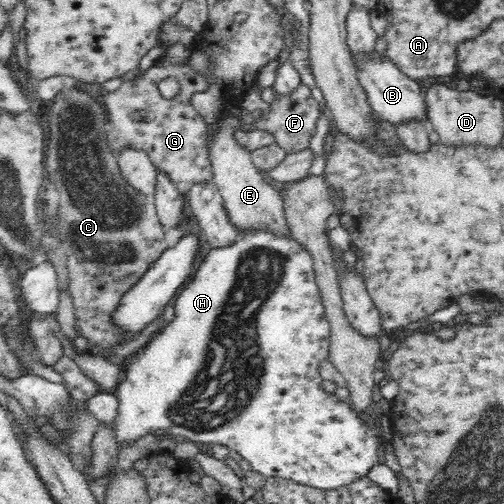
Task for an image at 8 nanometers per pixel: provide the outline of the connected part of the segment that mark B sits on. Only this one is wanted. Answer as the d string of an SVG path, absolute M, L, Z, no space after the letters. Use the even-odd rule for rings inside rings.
M351 49L351 64L355 68L355 81L366 96L367 103L374 112L397 127L400 121L406 119L422 119L426 122L423 92L416 81L403 75L402 71L392 63L392 60L380 52L355 53Z

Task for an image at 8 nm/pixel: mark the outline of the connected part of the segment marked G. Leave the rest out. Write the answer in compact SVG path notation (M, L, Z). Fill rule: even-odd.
M160 60L144 76L124 81L116 92L102 95L109 118L110 147L114 152L120 152L128 145L145 150L154 166L168 173L183 196L187 196L193 182L211 181L212 178L204 135L205 121L192 106L191 100L194 94L206 92L208 85L185 65L186 62L170 66ZM167 78L175 78L180 83L180 94L172 99L163 98L158 93L159 84Z

